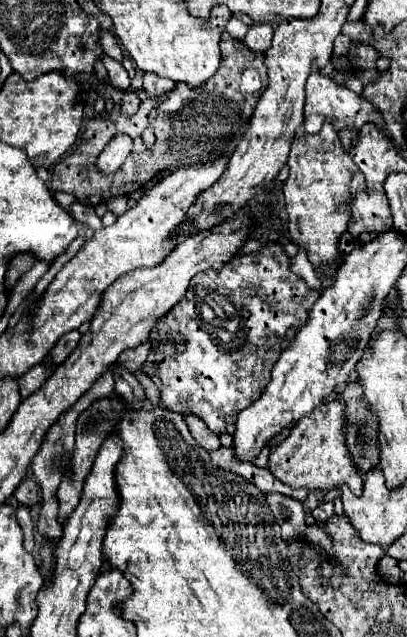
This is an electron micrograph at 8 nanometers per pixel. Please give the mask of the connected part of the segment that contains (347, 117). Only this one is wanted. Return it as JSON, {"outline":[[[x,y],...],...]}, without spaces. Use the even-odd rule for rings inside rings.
{"outline":[[[319,70],[311,72],[311,76],[309,76],[307,84],[305,84],[305,94],[307,96],[305,96],[305,122],[303,122],[303,126],[305,126],[305,132],[309,132],[309,134],[319,132],[325,122],[331,122],[337,132],[347,128],[347,126],[355,128],[359,132],[363,128],[363,124],[373,122],[383,134],[387,134],[383,116],[379,114],[379,110],[371,102],[367,102],[365,98],[357,96],[349,88],[335,84],[329,76],[323,76]]]}

